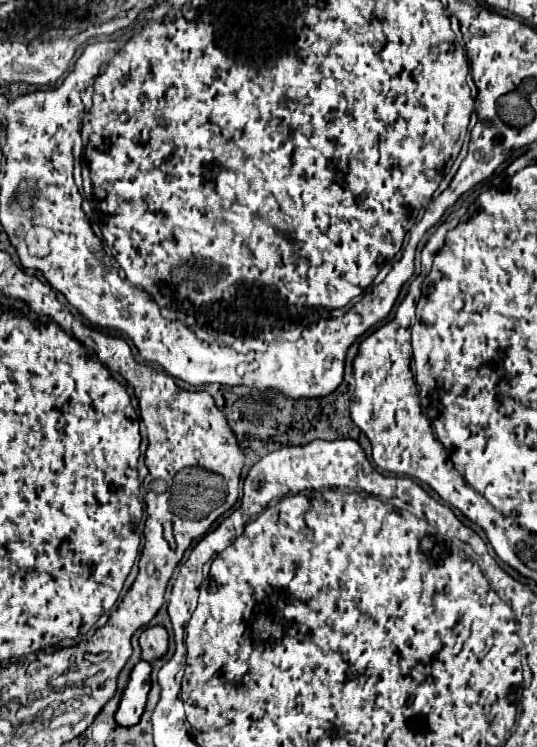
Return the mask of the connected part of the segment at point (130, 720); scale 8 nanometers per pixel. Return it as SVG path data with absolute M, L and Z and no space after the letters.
M140 660L132 674L130 674L130 682L128 688L122 694L118 712L116 712L116 722L120 726L134 726L138 724L142 712L144 712L144 704L146 704L146 696L150 692L150 672L152 666L144 660Z

